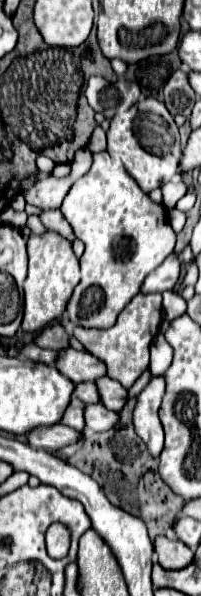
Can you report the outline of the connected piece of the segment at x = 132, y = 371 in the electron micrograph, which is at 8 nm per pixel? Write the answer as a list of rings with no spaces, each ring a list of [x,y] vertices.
[[[137,294],[119,314],[115,326],[107,330],[85,330],[75,326],[75,338],[83,344],[83,348],[97,356],[107,366],[107,376],[119,380],[123,388],[131,388],[133,382],[149,368],[149,346],[159,332],[163,320],[161,310],[161,294]]]

